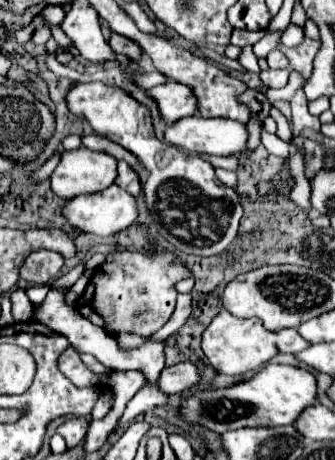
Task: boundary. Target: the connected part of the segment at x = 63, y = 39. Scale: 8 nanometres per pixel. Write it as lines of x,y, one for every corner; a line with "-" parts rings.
46,22
43,26
46,26
51,30
52,36
57,41
59,46
74,46
73,42
66,36
59,26
51,25
48,22

